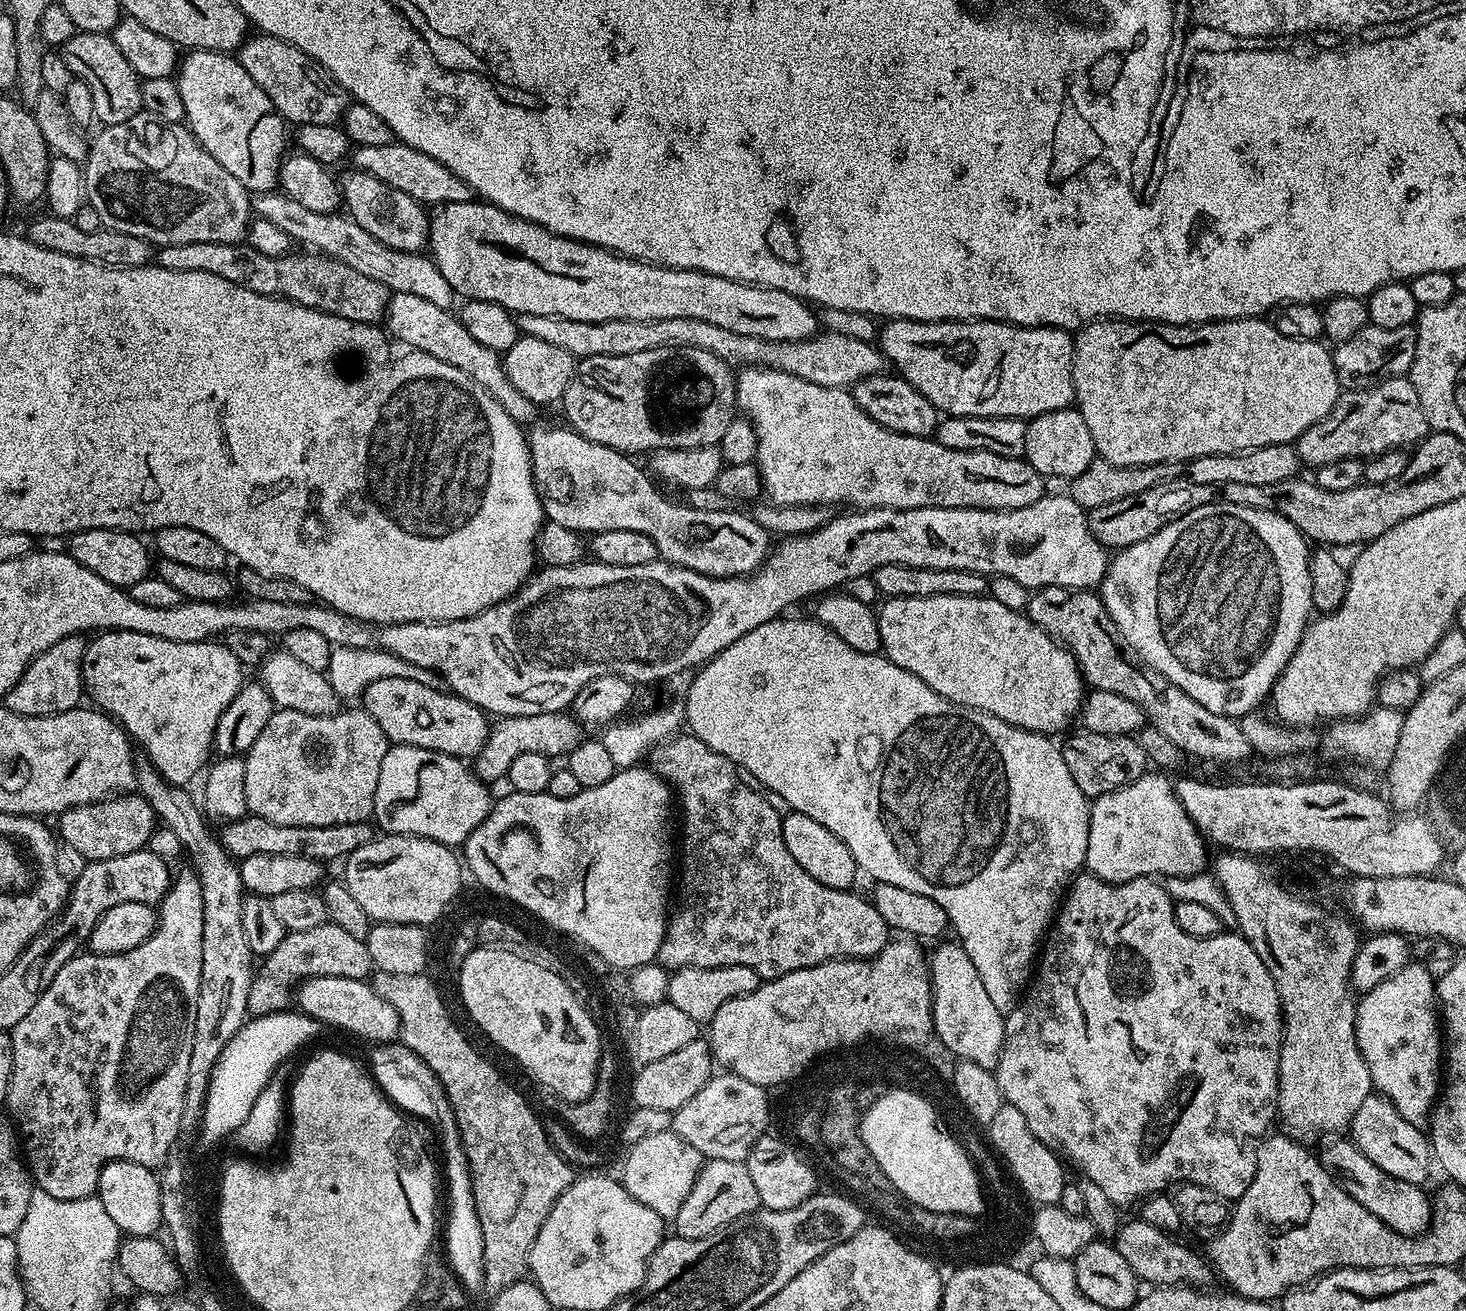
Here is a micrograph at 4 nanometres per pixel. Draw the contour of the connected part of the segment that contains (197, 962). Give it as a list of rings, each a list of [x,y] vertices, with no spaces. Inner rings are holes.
[[[185,866],[175,873],[168,893],[158,905],[158,923],[156,929],[134,950],[122,954],[97,956],[78,954],[54,974],[54,982],[46,986],[42,998],[34,1002],[34,1007],[22,1017],[22,1022],[11,1030],[14,1066],[10,1070],[10,1086],[3,1103],[8,1107],[7,1115],[14,1125],[19,1147],[22,1149],[26,1167],[39,1191],[50,1194],[50,1198],[63,1200],[81,1200],[96,1191],[100,1171],[111,1160],[133,1160],[138,1166],[153,1170],[163,1166],[173,1155],[172,1147],[182,1135],[182,1098],[186,1096],[186,1077],[190,1067],[190,1049],[194,1046],[194,1014],[198,1014],[198,986],[202,978],[202,886],[200,878],[191,867]]]

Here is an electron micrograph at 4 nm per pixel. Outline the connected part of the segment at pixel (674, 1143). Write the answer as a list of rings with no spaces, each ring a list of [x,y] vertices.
[[[671,1130],[642,1138],[642,1142],[631,1145],[627,1151],[622,1175],[624,1189],[642,1202],[642,1206],[650,1206],[650,1210],[654,1210],[654,1214],[661,1216],[665,1222],[675,1221],[682,1202],[686,1202],[686,1194],[690,1194],[694,1182],[700,1177],[705,1157]]]

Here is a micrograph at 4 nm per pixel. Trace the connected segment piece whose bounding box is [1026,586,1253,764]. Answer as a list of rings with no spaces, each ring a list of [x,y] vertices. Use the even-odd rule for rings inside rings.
[[[1046,586],[1031,593],[1026,615],[1047,632],[1053,640],[1064,645],[1076,658],[1084,683],[1092,690],[1110,690],[1130,698],[1144,711],[1147,723],[1162,730],[1174,746],[1183,750],[1185,757],[1213,760],[1216,764],[1236,764],[1253,755],[1246,734],[1233,717],[1214,714],[1206,706],[1194,702],[1186,690],[1178,690],[1170,678],[1158,674],[1145,664],[1122,638],[1114,618],[1106,610],[1095,591],[1086,588]]]

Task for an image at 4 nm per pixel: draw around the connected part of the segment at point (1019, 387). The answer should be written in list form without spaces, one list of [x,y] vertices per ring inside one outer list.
[[[890,320],[879,329],[878,347],[885,361],[918,394],[926,394],[944,416],[1015,416],[1031,418],[1073,407],[1076,391],[1072,381],[1074,340],[1062,328],[1021,328],[1002,320]]]

